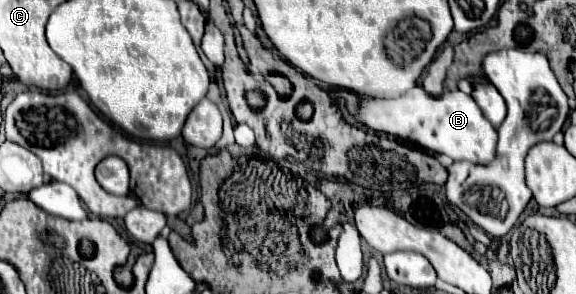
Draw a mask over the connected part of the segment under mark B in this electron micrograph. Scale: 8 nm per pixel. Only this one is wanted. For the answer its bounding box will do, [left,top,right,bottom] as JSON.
[355,87,497,165]

